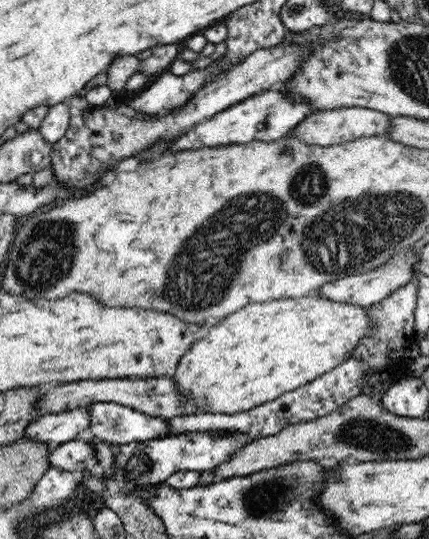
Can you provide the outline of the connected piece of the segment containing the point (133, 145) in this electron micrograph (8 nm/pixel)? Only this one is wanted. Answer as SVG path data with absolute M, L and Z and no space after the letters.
M276 45L257 50L250 53L242 62L213 77L202 88L199 88L184 106L168 110L168 112L162 112L162 114L152 114L152 116L140 114L135 112L133 108L129 108L128 105L119 102L115 106L107 105L107 103L96 107L88 106L81 114L77 116L71 115L69 127L64 136L61 136L56 142L52 143L50 167L52 167L53 179L56 183L64 185L71 192L74 192L76 188L87 188L89 184L99 180L102 173L116 168L121 160L136 157L156 145L160 145L160 147L168 146L168 141L176 140L176 138L190 130L195 124L212 118L212 116L246 100L248 97L259 95L282 85L284 82L288 82L288 78L298 70L300 58L306 56L306 54L308 54L306 47L300 46L282 47Z

